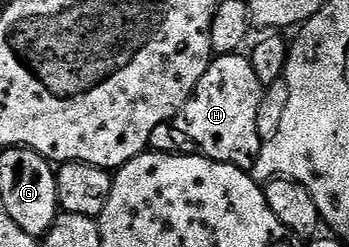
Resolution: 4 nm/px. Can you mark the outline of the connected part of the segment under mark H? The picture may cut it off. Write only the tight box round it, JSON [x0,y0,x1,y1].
[174,53,265,169]

